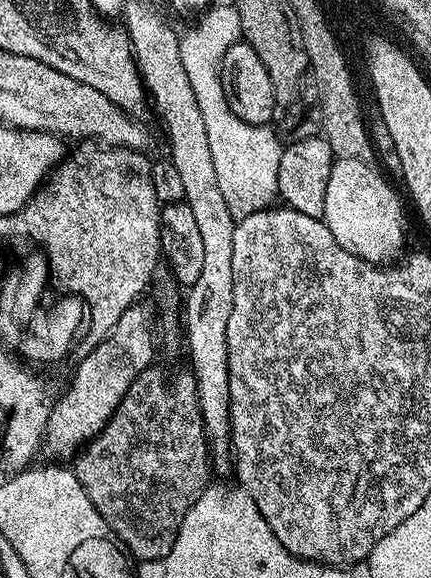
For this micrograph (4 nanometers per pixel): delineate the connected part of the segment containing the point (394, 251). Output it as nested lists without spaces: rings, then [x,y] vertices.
[[[349,158],[333,161],[330,184],[326,184],[326,208],[322,221],[346,252],[373,264],[392,264],[400,253],[405,253],[404,214],[400,211],[399,196],[374,167]]]

